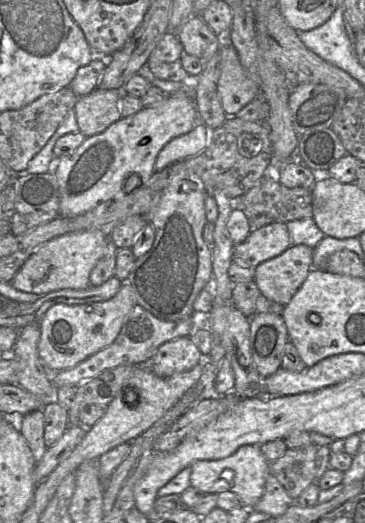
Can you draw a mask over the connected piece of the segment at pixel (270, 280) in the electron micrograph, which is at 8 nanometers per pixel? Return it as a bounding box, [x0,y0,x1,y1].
[254,244,313,305]

